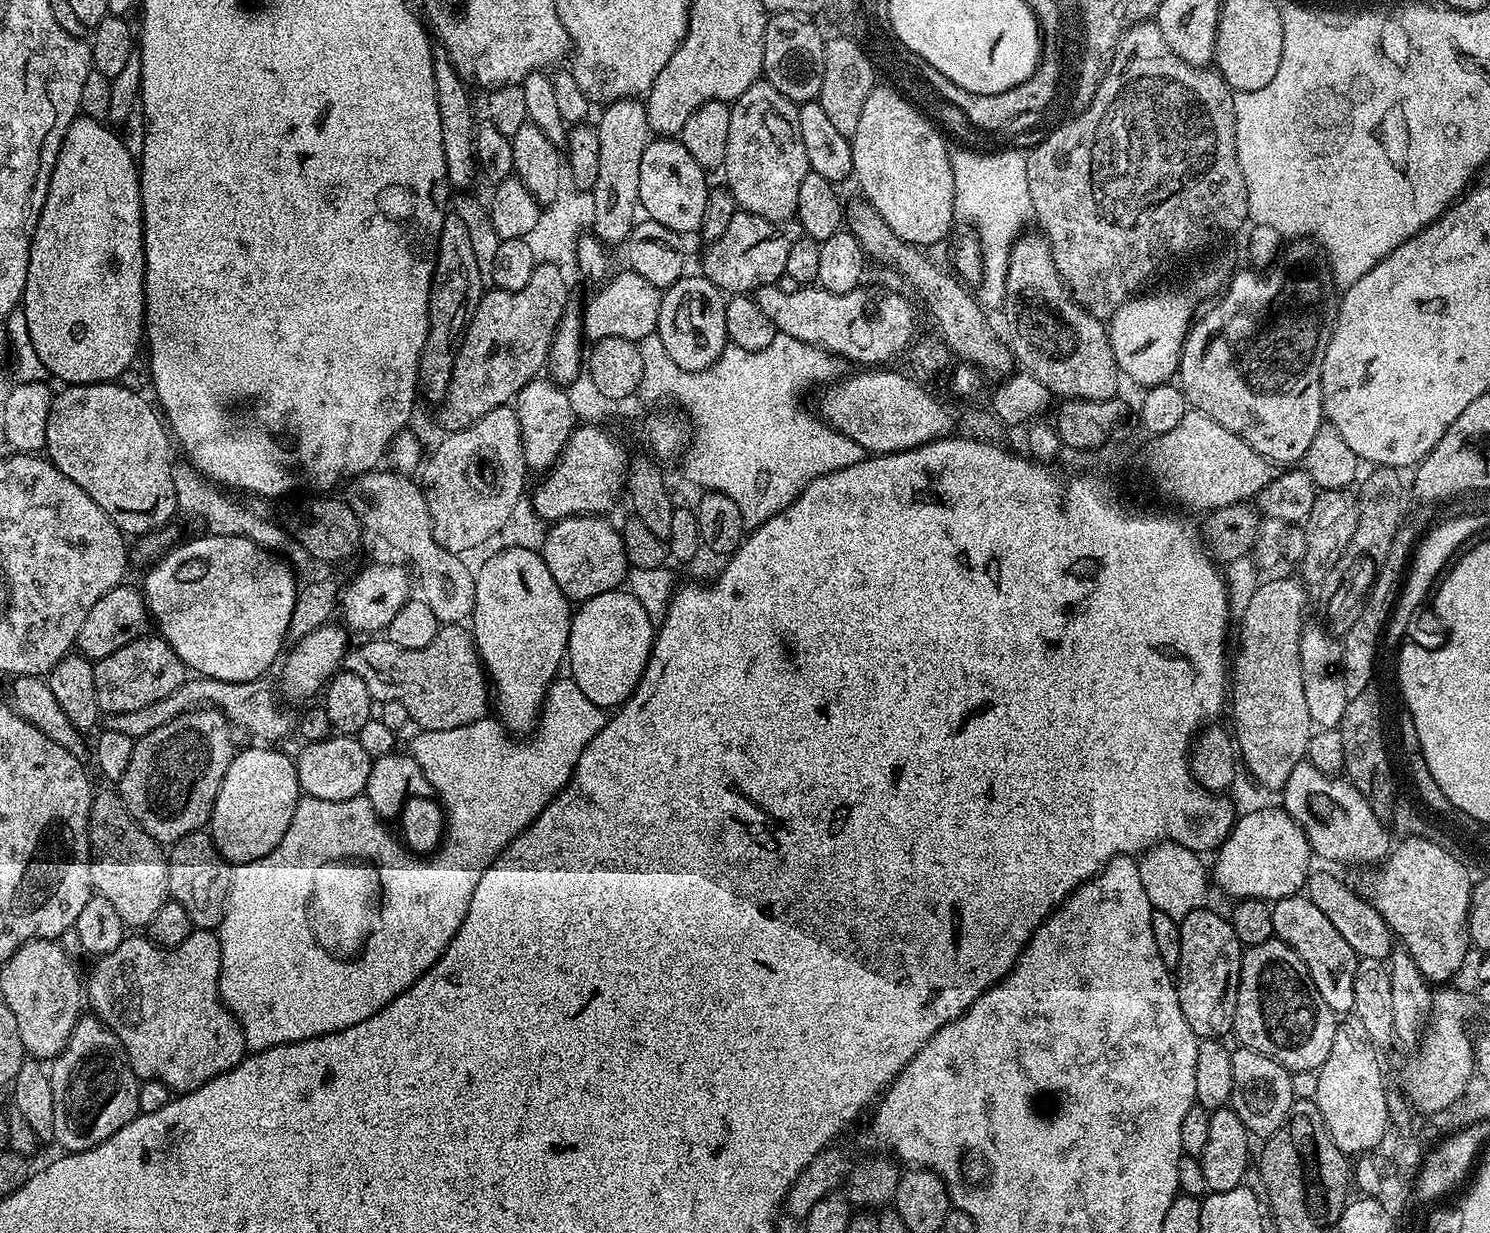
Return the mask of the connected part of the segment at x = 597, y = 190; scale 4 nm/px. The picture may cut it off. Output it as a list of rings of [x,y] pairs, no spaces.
[[[639,99],[616,100],[601,112],[604,113],[600,121],[594,124],[598,134],[598,179],[590,193],[590,206],[594,210],[590,228],[603,245],[623,245],[638,223],[638,170],[642,170],[642,154],[650,139],[650,129],[644,104]]]

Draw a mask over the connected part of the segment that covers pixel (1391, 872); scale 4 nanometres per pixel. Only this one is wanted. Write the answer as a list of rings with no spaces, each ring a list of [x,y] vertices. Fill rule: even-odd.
[[[1410,836],[1401,839],[1384,857],[1379,867],[1373,871],[1377,872],[1373,874],[1372,881],[1368,884],[1368,892],[1366,891],[1372,907],[1378,910],[1378,914],[1382,914],[1393,937],[1399,943],[1400,940],[1404,943],[1401,944],[1403,951],[1411,954],[1418,970],[1432,986],[1440,986],[1451,981],[1470,947],[1468,911],[1472,901],[1474,876],[1468,873],[1468,868],[1463,862],[1465,861],[1460,856],[1447,853],[1434,842]]]

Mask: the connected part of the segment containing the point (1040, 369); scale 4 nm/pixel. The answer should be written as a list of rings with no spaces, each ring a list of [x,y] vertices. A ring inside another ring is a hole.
[[[1021,234],[1016,237],[1015,244],[1012,245],[1012,253],[1008,259],[1008,269],[1006,270],[1006,290],[1004,291],[1004,303],[1002,305],[1002,313],[1004,312],[1004,320],[1008,323],[1008,338],[1006,337],[1006,345],[1012,352],[1015,363],[1020,364],[1025,373],[1034,378],[1038,378],[1038,382],[1042,382],[1042,386],[1046,386],[1046,390],[1050,390],[1053,397],[1063,398],[1065,400],[1111,400],[1117,395],[1116,392],[1120,388],[1120,380],[1122,381],[1122,373],[1114,358],[1114,350],[1108,341],[1108,329],[1096,316],[1090,315],[1085,308],[1081,306],[1077,300],[1073,300],[1068,287],[1064,285],[1064,279],[1058,274],[1058,270],[1054,266],[1054,258],[1052,252],[1048,249],[1048,241],[1043,235],[1028,236],[1029,234]]]

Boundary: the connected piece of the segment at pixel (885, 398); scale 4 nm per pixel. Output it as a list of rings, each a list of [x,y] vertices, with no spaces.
[[[884,368],[862,370],[829,385],[820,402],[824,422],[873,455],[905,452],[949,437],[952,420],[947,410],[911,375],[886,371]]]

